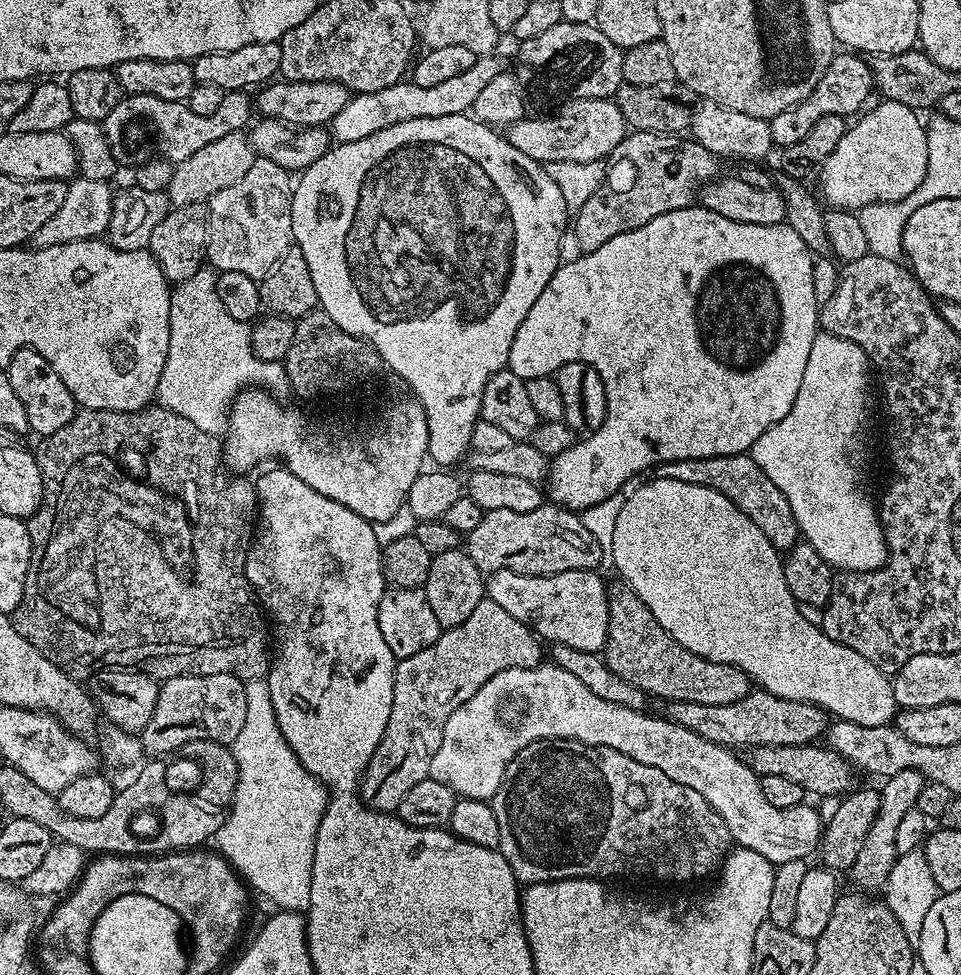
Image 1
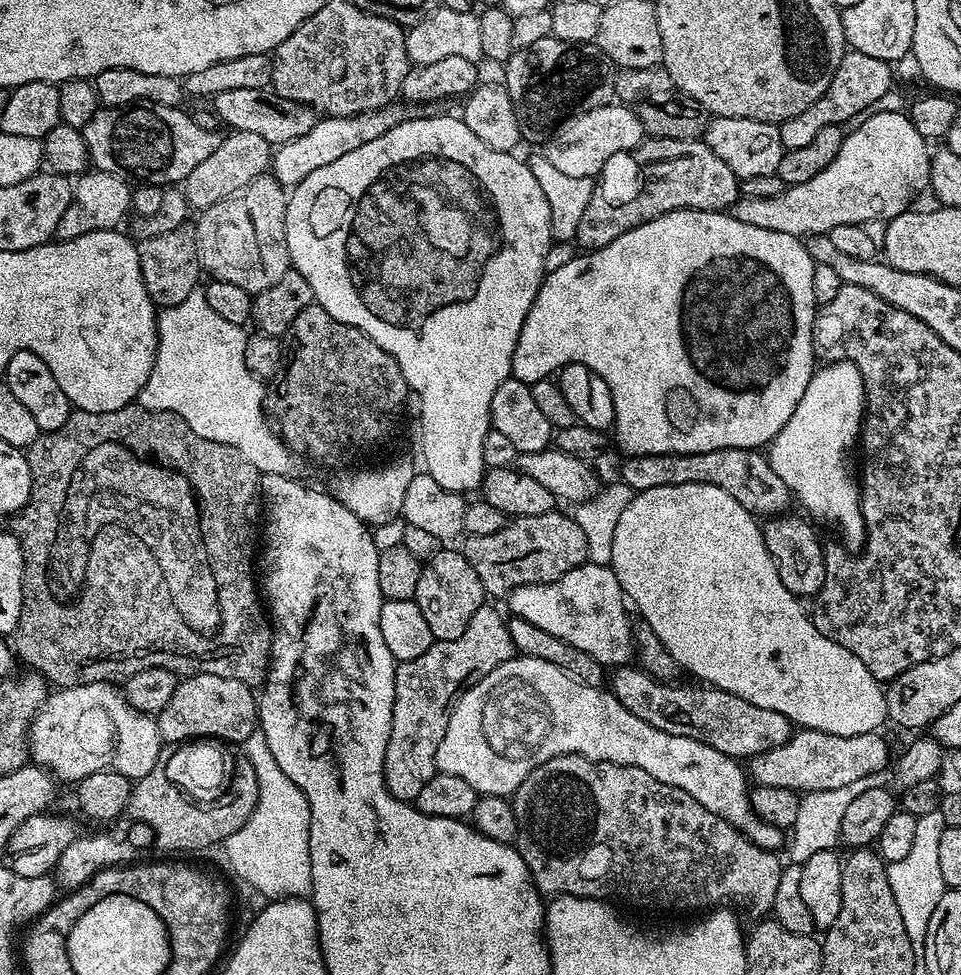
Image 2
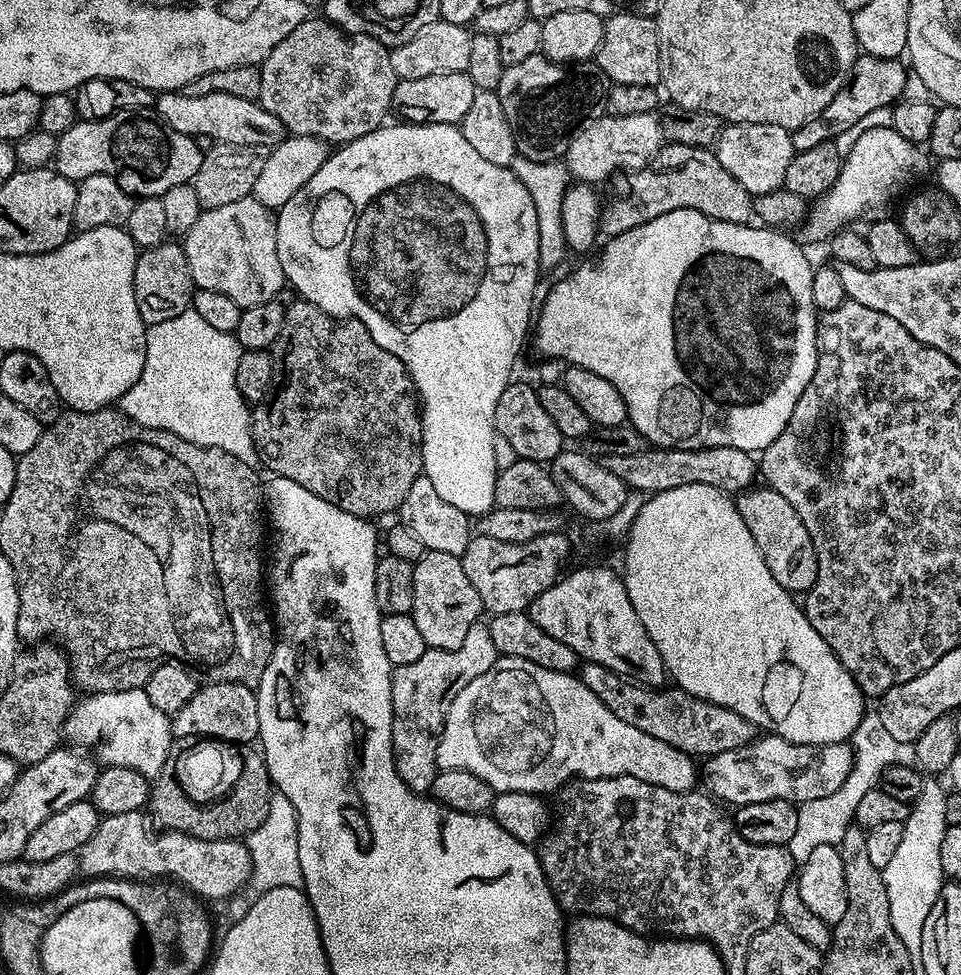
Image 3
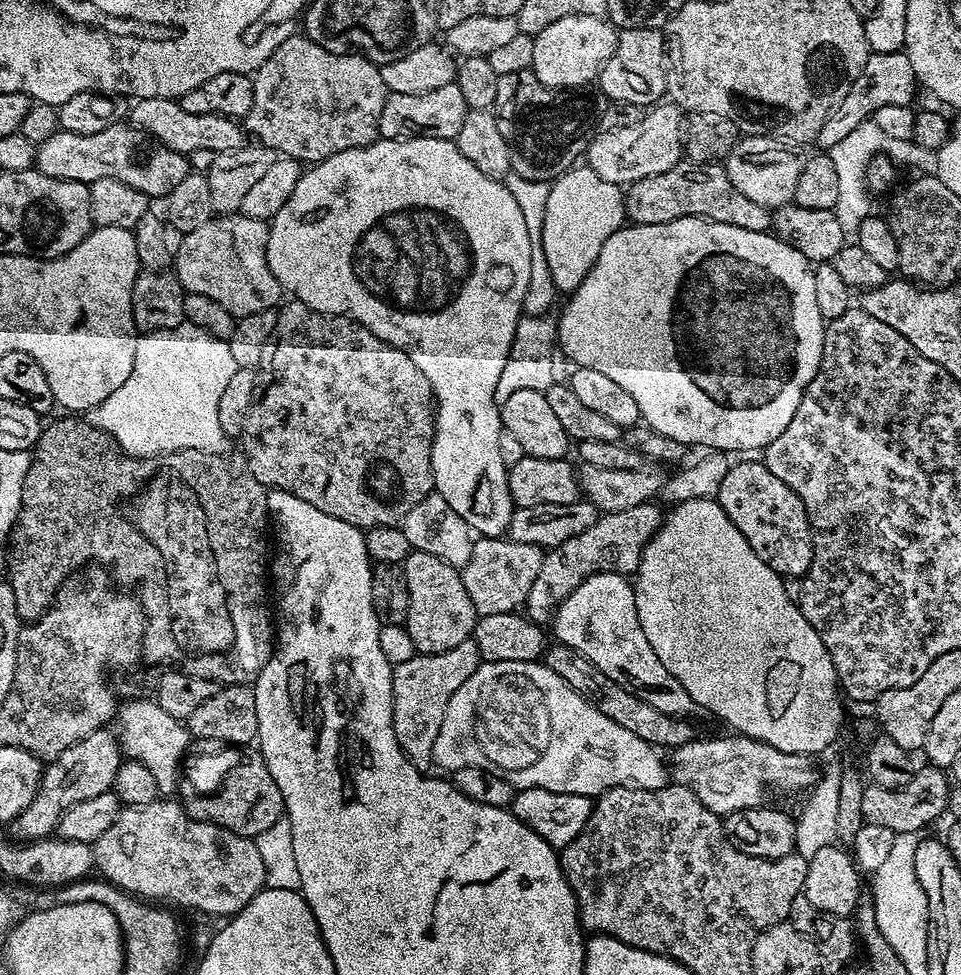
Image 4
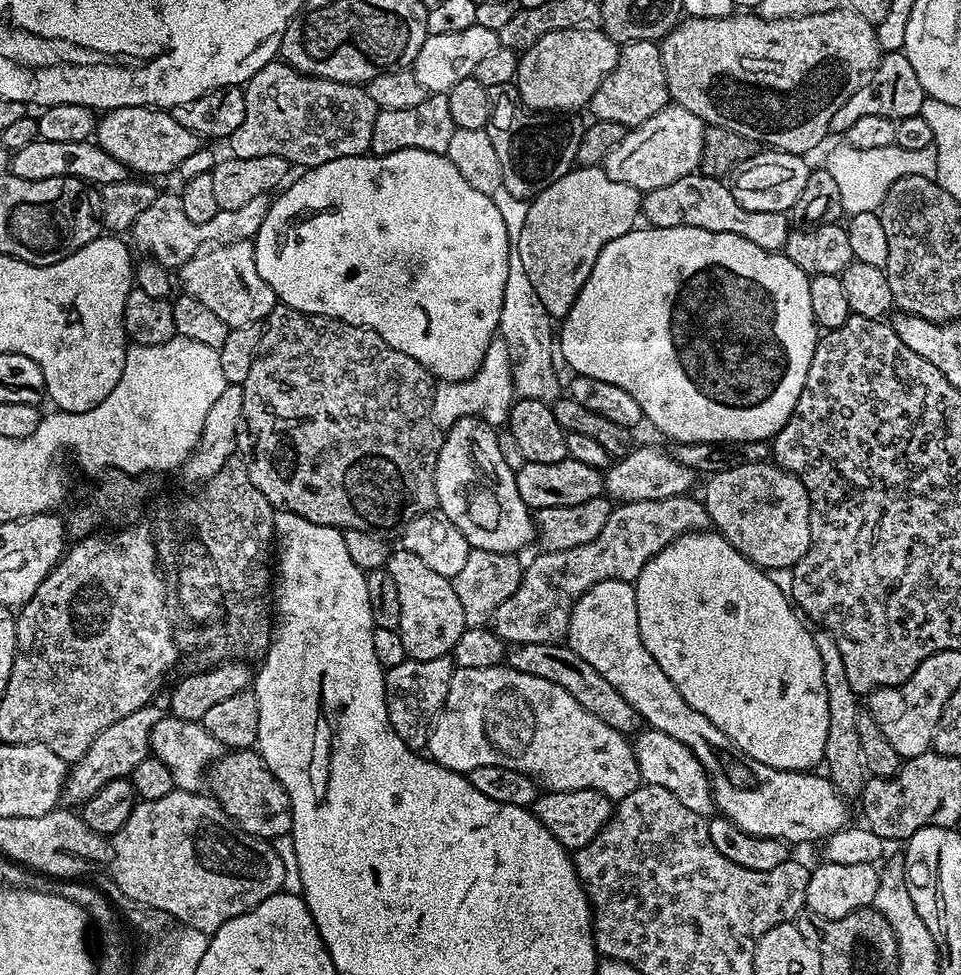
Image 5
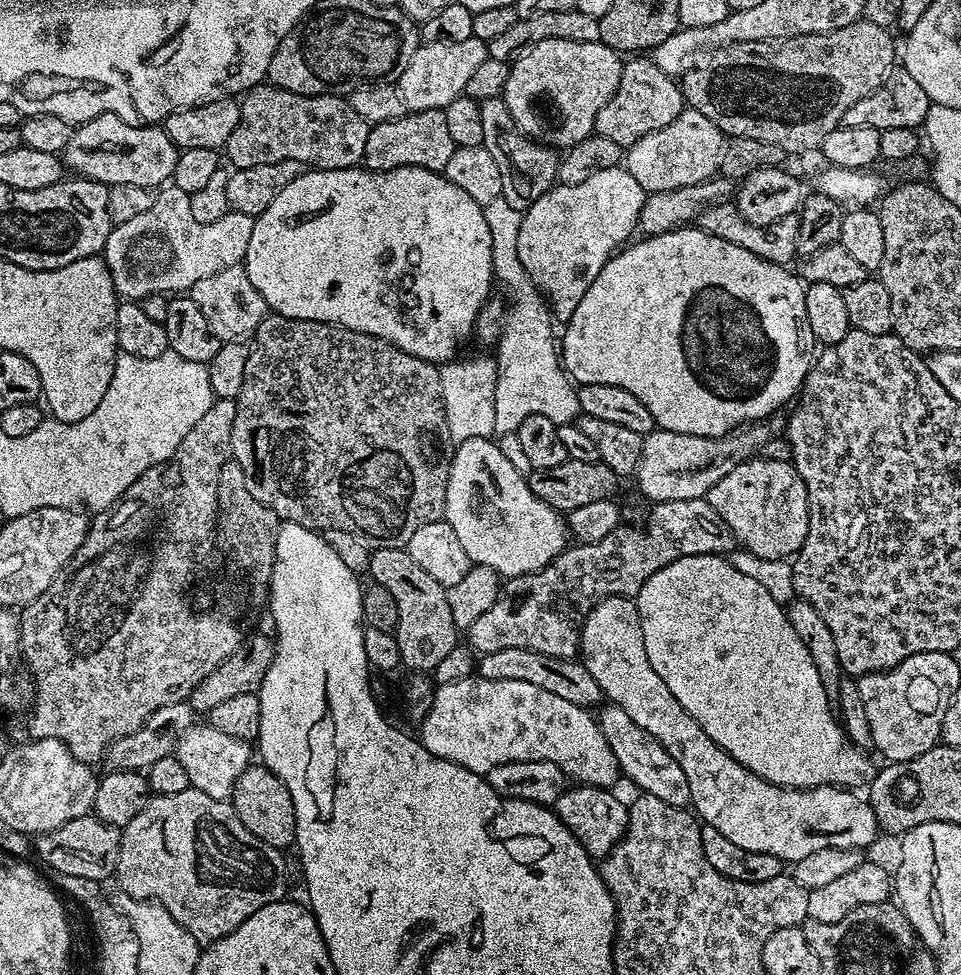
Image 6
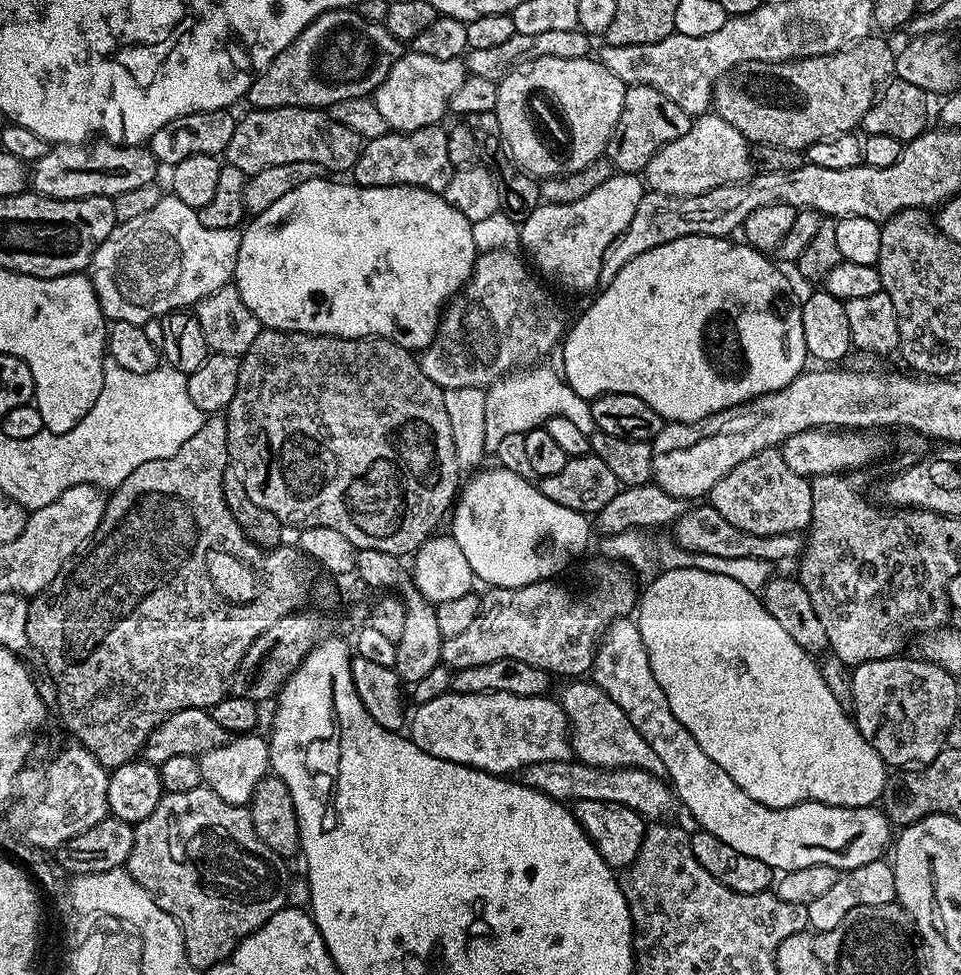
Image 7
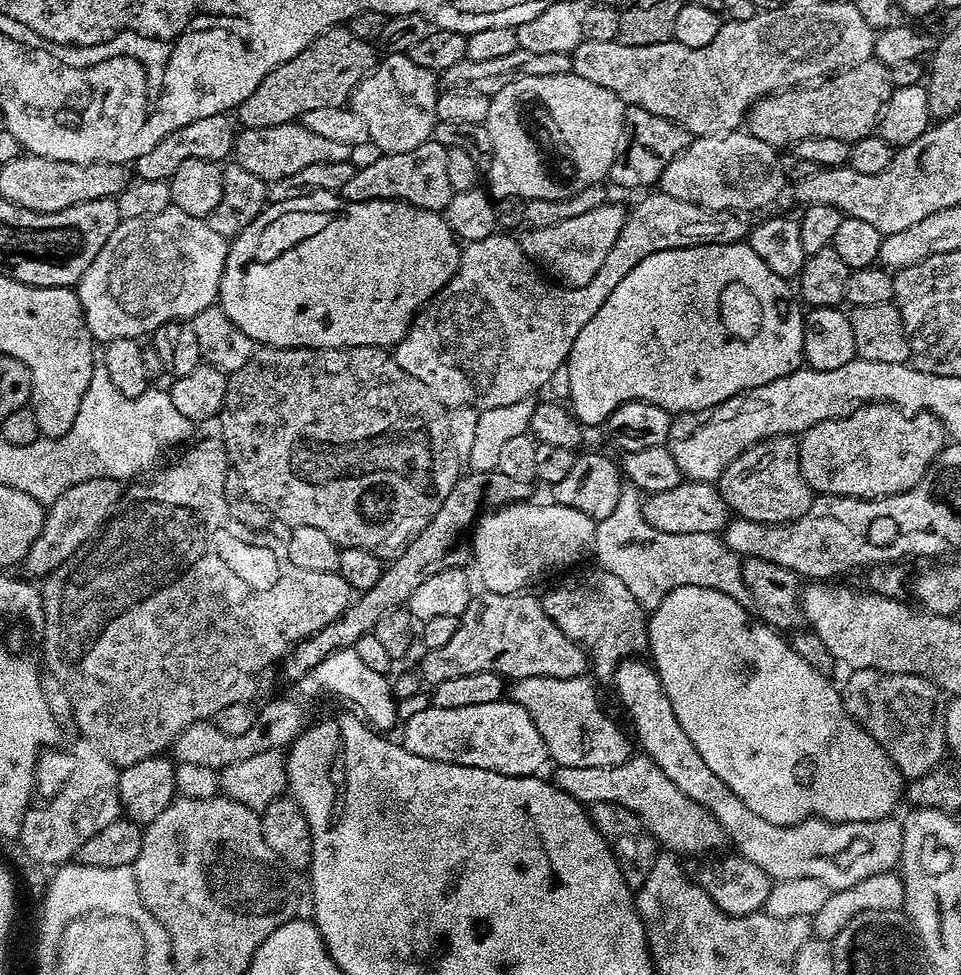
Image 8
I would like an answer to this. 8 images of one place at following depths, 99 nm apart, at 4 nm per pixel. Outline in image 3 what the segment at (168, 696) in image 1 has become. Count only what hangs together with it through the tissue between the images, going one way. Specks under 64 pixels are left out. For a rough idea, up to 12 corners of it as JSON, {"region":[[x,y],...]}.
{"region":[[205,683],[171,717],[176,738],[260,734],[256,693]]}

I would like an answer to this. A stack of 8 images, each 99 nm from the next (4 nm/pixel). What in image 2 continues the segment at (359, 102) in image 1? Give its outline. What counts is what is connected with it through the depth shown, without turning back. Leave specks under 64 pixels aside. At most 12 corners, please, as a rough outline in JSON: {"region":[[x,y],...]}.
{"region":[[393,102],[355,116],[324,116],[279,145],[271,175],[291,190],[342,154],[422,115]]}

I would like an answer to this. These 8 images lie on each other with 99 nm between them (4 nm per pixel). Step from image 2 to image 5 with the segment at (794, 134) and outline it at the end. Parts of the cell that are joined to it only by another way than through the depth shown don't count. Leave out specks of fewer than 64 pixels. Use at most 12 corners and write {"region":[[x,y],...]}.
{"region":[[903,51],[885,52],[834,114],[829,133],[858,118],[919,116],[922,82]]}

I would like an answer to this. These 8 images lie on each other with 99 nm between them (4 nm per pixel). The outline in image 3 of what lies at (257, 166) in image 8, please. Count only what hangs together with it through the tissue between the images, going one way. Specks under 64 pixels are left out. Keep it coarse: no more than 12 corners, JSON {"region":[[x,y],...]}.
{"region":[[327,18],[259,65],[285,133],[339,146],[389,119],[390,50]]}

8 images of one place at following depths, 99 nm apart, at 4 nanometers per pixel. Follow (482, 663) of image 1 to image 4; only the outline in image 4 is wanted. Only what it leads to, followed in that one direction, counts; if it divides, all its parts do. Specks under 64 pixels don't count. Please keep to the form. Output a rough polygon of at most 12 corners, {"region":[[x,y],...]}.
{"region":[[472,638],[392,669],[392,721],[415,768],[433,767],[454,690],[481,664]]}

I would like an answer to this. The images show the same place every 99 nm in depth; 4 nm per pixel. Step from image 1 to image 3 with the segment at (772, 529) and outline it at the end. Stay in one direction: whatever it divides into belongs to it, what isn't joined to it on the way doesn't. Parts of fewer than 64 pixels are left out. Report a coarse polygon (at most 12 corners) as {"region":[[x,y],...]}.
{"region":[[730,446],[599,457],[629,490],[747,492],[758,460]]}

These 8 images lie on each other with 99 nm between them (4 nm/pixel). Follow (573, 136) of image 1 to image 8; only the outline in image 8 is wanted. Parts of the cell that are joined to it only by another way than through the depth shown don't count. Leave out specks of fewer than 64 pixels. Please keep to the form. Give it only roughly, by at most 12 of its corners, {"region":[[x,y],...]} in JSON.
{"region":[[748,130],[697,136],[659,191],[753,214],[784,192],[773,145]]}

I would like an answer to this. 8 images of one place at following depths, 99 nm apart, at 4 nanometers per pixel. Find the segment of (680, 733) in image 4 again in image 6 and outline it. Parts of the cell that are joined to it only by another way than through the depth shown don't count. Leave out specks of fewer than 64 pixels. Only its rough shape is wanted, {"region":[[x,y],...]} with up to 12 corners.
{"region":[[494,650],[478,674],[542,686],[579,708],[602,700],[576,658],[534,650]]}

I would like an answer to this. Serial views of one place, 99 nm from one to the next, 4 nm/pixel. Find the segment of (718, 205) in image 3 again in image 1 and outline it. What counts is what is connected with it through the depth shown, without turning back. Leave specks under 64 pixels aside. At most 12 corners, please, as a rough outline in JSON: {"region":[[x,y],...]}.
{"region":[[633,131],[575,212],[581,253],[693,207],[718,160]]}

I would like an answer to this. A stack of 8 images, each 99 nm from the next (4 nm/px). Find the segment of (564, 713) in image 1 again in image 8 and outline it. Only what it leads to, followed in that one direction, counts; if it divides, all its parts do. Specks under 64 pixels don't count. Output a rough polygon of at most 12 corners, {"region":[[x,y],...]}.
{"region":[[511,698],[403,721],[418,758],[537,775],[550,760]]}

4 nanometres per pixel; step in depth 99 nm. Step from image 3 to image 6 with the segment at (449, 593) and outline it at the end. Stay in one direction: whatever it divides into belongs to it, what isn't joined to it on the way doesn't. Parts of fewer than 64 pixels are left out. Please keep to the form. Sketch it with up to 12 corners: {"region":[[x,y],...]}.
{"region":[[373,547],[367,575],[398,606],[401,665],[432,674],[458,644],[446,589],[407,547]]}

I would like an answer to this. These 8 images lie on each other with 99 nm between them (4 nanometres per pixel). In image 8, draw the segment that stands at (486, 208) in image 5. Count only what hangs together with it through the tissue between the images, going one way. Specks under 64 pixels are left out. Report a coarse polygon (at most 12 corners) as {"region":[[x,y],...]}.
{"region":[[311,192],[228,246],[270,348],[391,349],[448,285],[441,213]]}

